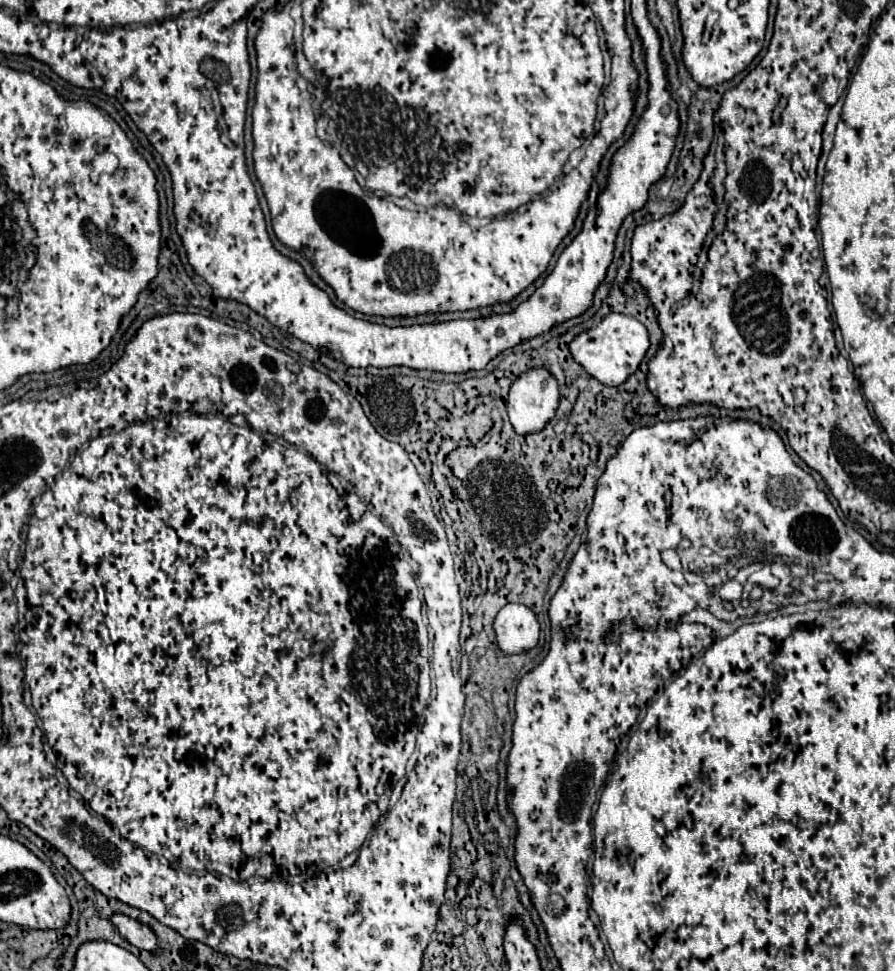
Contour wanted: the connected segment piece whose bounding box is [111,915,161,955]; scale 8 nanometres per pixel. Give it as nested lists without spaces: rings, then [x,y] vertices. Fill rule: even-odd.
[[[113,915],[111,921],[113,921],[113,925],[117,927],[117,931],[119,931],[131,945],[135,945],[137,949],[145,949],[145,951],[155,953],[155,955],[161,953],[159,941],[157,941],[155,933],[153,933],[147,925],[135,921],[135,919],[127,917],[127,915]]]

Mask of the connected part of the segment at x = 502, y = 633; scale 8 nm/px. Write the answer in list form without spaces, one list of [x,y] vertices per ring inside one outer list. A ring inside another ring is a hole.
[[[505,605],[495,617],[497,643],[503,653],[521,653],[537,645],[539,623],[535,613],[525,605]]]

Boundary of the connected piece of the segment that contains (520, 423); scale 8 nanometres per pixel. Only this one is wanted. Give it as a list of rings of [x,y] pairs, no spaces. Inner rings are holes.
[[[529,369],[511,385],[507,413],[515,433],[529,435],[529,433],[539,433],[545,429],[545,425],[555,417],[557,405],[559,405],[557,381],[545,369]]]

